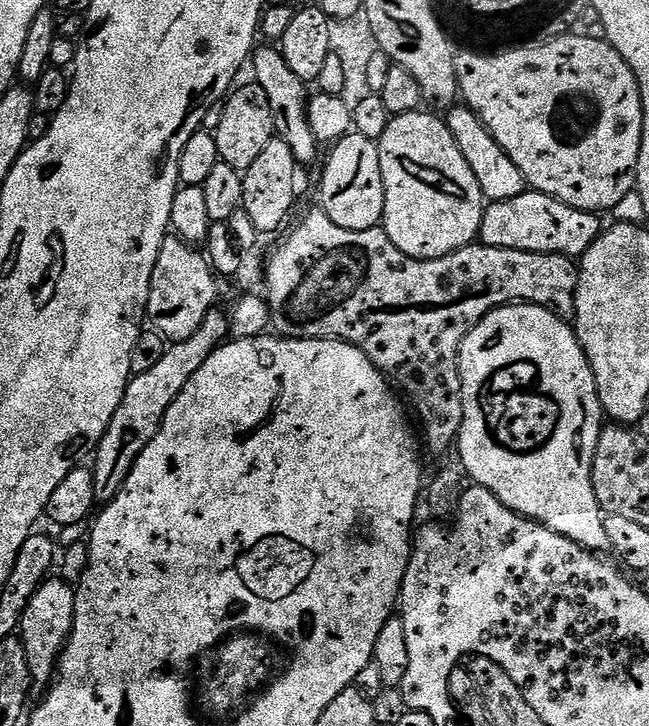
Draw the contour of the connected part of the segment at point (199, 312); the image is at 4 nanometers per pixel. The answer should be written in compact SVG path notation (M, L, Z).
M175 234L165 236L162 250L158 250L158 262L154 262L154 274L150 282L150 298L146 313L147 323L159 332L165 341L175 342L190 338L190 334L194 334L194 330L198 330L198 326L202 326L206 314L213 311L215 304L212 303L216 300L216 283L218 283L218 277L213 272L207 255L203 251L197 250Z

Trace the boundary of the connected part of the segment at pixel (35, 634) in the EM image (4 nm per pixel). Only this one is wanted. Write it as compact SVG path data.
M49 578L38 586L34 598L30 598L22 614L18 639L24 644L26 662L30 666L32 682L37 689L47 689L55 677L60 655L64 653L64 644L70 638L74 626L75 605L75 587L59 578Z

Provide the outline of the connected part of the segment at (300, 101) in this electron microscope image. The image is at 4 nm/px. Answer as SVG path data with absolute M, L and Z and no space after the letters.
M272 46L257 47L250 57L250 69L254 75L254 83L262 86L266 93L266 99L270 102L270 114L274 114L274 126L276 127L276 136L286 146L290 146L294 153L297 165L312 164L316 160L316 148L318 142L314 138L314 130L310 130L308 121L308 101L310 92L307 92L306 81L298 78L290 66L286 66L286 58Z

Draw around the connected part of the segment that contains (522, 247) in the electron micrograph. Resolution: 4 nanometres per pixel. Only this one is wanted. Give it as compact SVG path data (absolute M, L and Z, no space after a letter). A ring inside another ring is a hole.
M525 190L518 198L489 203L484 209L479 243L488 248L505 248L519 252L541 252L579 258L598 239L602 231L601 217L566 206L541 192Z

